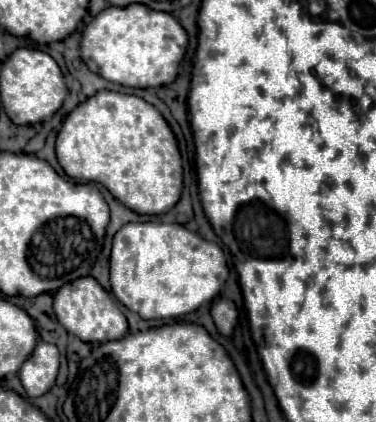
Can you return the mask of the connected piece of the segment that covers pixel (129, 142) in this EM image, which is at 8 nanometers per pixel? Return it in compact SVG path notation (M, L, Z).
M101 91L71 111L57 135L57 159L71 179L105 185L117 201L139 215L169 211L183 191L177 139L163 115L135 95Z

